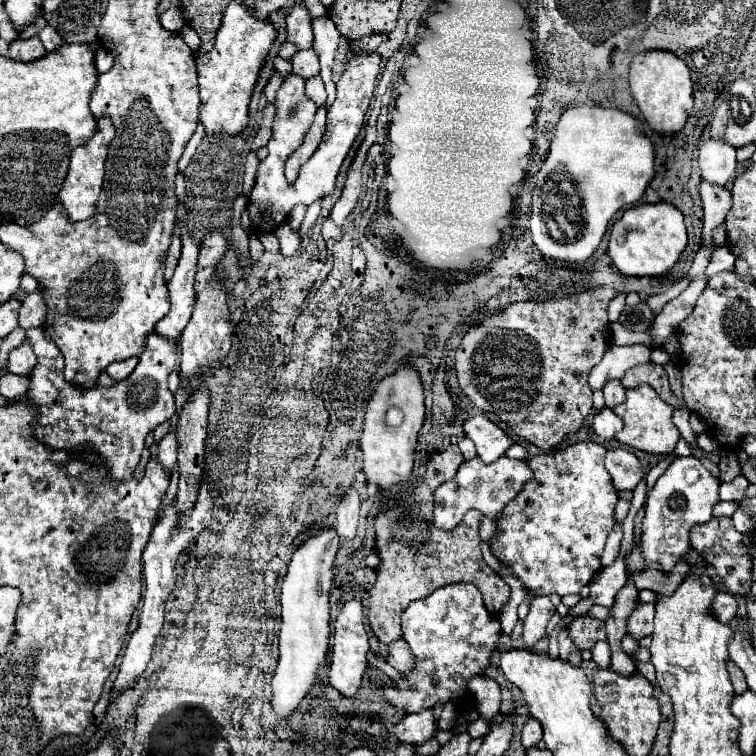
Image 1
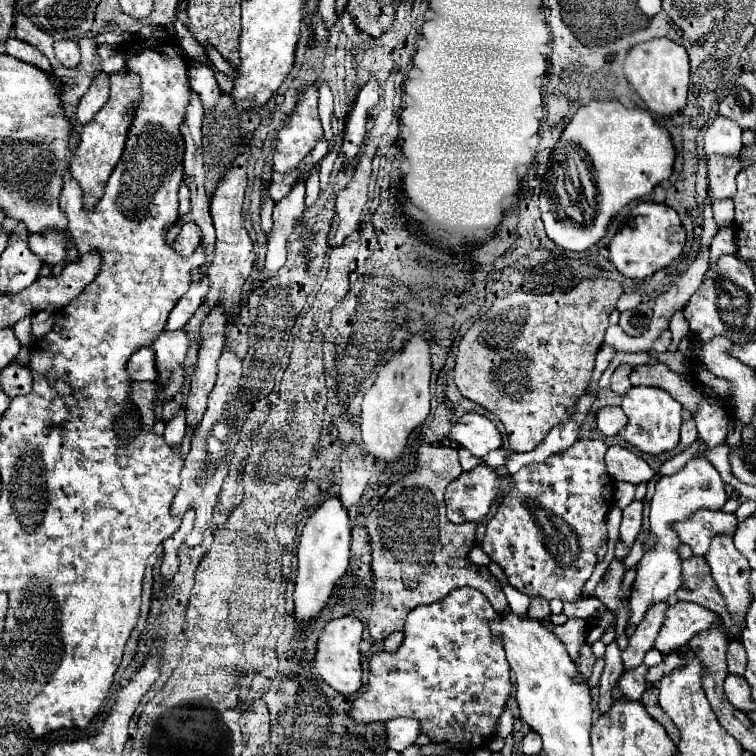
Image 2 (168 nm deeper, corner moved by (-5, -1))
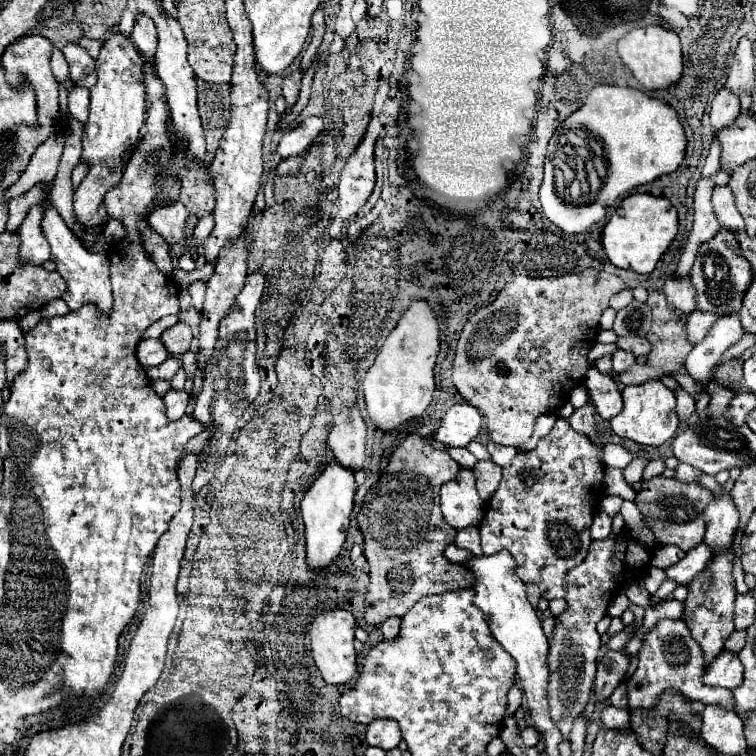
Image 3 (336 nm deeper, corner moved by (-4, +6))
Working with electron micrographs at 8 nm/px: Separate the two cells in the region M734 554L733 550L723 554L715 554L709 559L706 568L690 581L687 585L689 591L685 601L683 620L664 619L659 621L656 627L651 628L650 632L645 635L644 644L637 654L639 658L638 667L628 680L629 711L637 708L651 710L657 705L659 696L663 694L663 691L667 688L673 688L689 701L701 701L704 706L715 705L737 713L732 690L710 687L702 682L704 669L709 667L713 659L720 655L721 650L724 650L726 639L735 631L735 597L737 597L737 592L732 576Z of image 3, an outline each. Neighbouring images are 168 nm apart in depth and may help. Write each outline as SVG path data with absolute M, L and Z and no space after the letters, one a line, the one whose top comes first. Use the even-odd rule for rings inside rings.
M733 550L723 554L715 554L709 559L706 568L687 585L688 597L685 601L683 621L692 634L692 638L700 645L704 658L703 668L709 667L724 650L724 643L735 631L735 597L737 597L733 569Z
M664 619L645 635L644 644L637 654L638 667L628 680L628 710L644 708L651 710L657 705L659 696L667 688L678 690L689 701L702 702L704 706L715 705L736 712L732 690L710 687L702 682L704 658L700 645L696 643L683 620Z

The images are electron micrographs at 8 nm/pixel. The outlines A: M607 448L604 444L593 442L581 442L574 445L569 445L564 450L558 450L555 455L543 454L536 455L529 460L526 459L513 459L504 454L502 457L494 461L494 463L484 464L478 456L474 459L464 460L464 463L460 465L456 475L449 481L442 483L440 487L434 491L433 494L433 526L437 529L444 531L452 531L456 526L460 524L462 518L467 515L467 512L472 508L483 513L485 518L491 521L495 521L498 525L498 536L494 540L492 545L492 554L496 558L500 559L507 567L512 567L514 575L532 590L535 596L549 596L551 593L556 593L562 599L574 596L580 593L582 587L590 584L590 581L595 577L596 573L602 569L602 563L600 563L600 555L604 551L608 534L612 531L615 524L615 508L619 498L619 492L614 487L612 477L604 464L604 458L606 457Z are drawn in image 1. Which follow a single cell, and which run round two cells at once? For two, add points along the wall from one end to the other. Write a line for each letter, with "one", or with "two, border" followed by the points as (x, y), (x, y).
A: two, border (529, 460), (528, 465), (532, 471), (531, 480), (506, 506), (504, 513), (495, 522)

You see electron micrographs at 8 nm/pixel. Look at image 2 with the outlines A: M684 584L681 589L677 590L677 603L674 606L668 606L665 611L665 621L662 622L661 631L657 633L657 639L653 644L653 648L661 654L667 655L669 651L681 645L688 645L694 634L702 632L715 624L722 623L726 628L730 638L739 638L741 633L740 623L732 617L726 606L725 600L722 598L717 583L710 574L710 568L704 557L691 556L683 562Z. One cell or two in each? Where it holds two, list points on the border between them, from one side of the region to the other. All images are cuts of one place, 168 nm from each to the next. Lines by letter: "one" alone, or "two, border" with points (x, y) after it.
A: two, border (678, 600), (694, 601), (706, 609), (711, 609), (721, 621)

